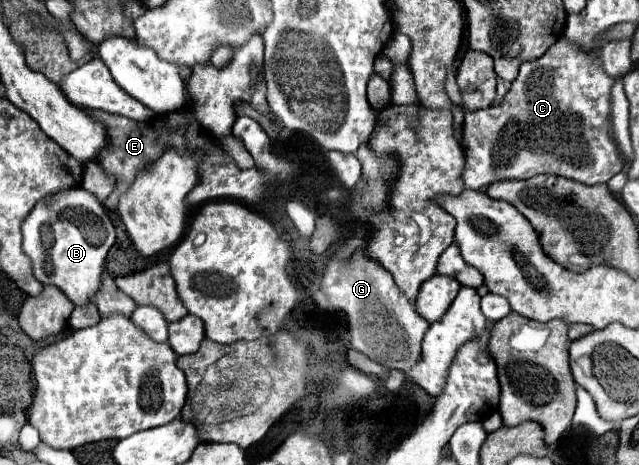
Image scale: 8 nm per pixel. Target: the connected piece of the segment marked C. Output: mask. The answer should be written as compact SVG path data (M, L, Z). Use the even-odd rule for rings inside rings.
M559 38L541 58L521 64L517 78L513 80L509 92L499 106L471 112L463 108L461 92L456 82L457 69L467 50L463 48L458 52L447 75L447 96L455 106L463 110L463 152L467 160L463 170L465 188L485 190L485 186L497 180L527 180L537 174L553 174L583 184L599 184L621 172L623 158L617 152L617 144L611 136L609 126L609 92L615 80L607 76L607 72L599 64L599 58L593 56L593 52L583 52L583 48L579 48L577 44Z

